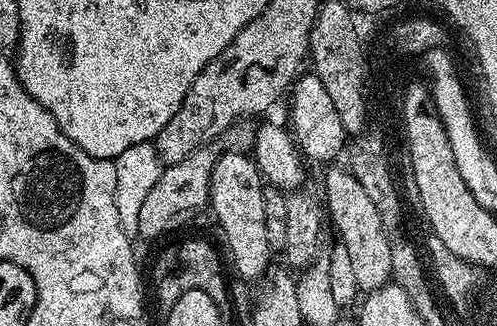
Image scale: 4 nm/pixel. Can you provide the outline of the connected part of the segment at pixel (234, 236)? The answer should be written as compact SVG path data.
M243 152L220 154L209 180L209 210L215 213L223 229L223 238L227 241L227 250L231 253L231 262L243 278L266 275L272 265L273 251L265 236L264 185L263 175L259 173L254 157Z

